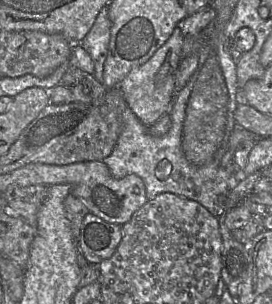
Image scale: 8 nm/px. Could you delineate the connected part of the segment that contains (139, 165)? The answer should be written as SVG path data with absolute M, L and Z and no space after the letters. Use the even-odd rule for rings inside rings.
M213 21L205 28L207 35L207 45L200 52L199 64L196 71L189 79L186 86L176 92L174 102L169 115L172 120L170 130L161 137L152 136L149 127L145 126L126 107L122 114L121 132L112 153L104 158L102 162L107 165L109 171L115 179L121 179L128 175L140 177L146 188L147 200L153 200L162 193L173 193L187 199L198 202L205 207L213 216L219 218L226 212L226 197L229 192L239 183L228 172L220 167L221 160L228 149L229 138L236 126L235 111L238 106L238 80L237 80L237 60L231 53L231 47L224 51L224 41L228 39L225 34L217 33L213 30ZM167 160L172 164L172 172L169 178L164 181L157 179L155 170L157 165Z

